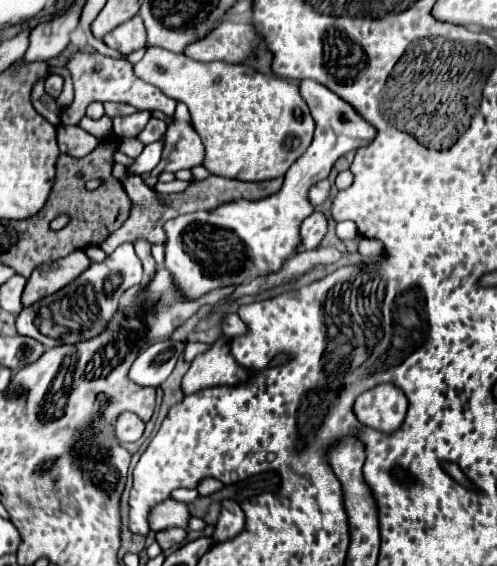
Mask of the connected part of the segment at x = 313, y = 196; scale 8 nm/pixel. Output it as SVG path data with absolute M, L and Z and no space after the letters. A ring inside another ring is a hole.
M329 180L317 182L317 184L315 184L315 186L309 190L309 200L311 200L315 206L323 204L323 202L329 198L329 188L331 188Z

